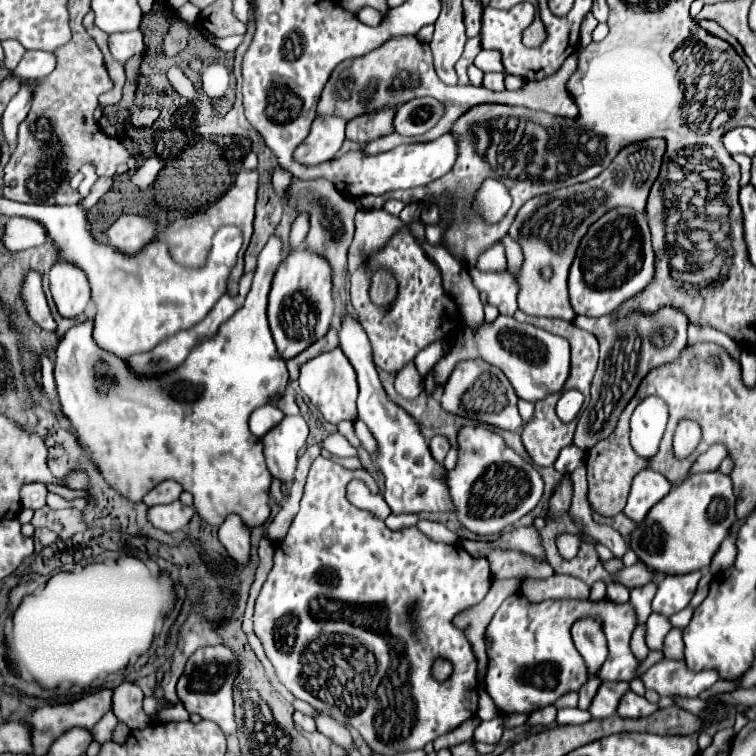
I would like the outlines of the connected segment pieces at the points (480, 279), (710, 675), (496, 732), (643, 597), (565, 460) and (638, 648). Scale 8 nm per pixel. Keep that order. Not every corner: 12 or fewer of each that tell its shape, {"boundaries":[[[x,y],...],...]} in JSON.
{"boundaries":[[[469,270],[477,290],[499,314],[517,310],[517,284],[509,274]],[[661,660],[641,676],[659,696],[699,696],[719,680],[691,672],[683,660]],[[503,718],[481,722],[477,742],[497,744],[503,734]],[[655,584],[631,590],[637,624],[645,624],[652,613]],[[577,446],[559,452],[555,470],[571,474],[583,462],[585,452]],[[637,626],[631,638],[631,652],[639,662],[649,654],[643,636],[645,626]]]}

